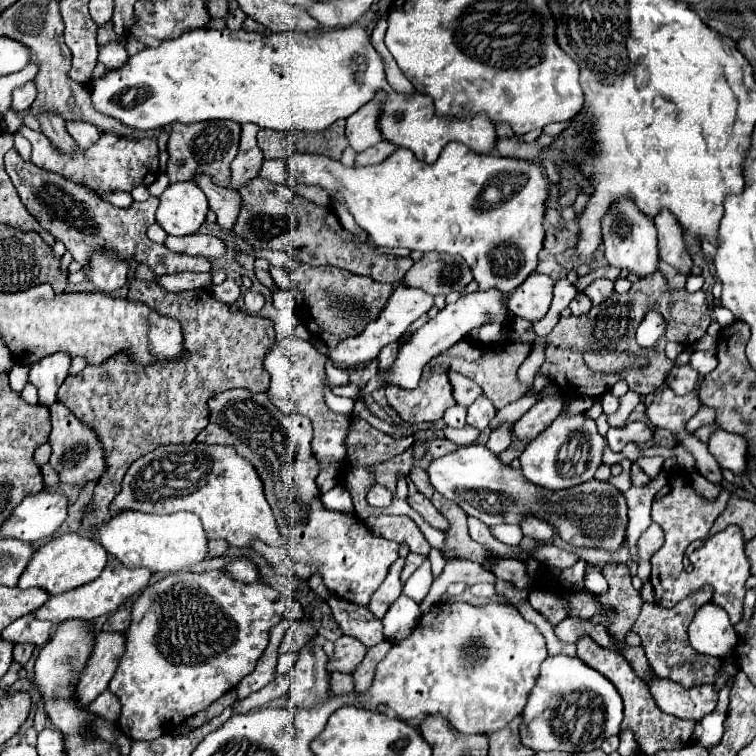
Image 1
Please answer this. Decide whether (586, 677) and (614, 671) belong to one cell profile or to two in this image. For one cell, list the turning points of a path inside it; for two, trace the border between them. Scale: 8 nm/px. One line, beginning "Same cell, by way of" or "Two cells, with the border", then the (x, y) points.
Two cells, with the border (576, 656), (585, 665), (588, 665), (591, 669), (596, 669), (602, 676), (609, 679), (623, 698), (624, 717), (620, 726), (621, 729)

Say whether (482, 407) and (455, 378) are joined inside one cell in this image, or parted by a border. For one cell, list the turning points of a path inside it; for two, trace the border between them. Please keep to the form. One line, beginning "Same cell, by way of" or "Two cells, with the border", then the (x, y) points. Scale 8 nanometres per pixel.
Two cells, with the border (467, 408), (470, 405), (472, 405), (483, 394)

